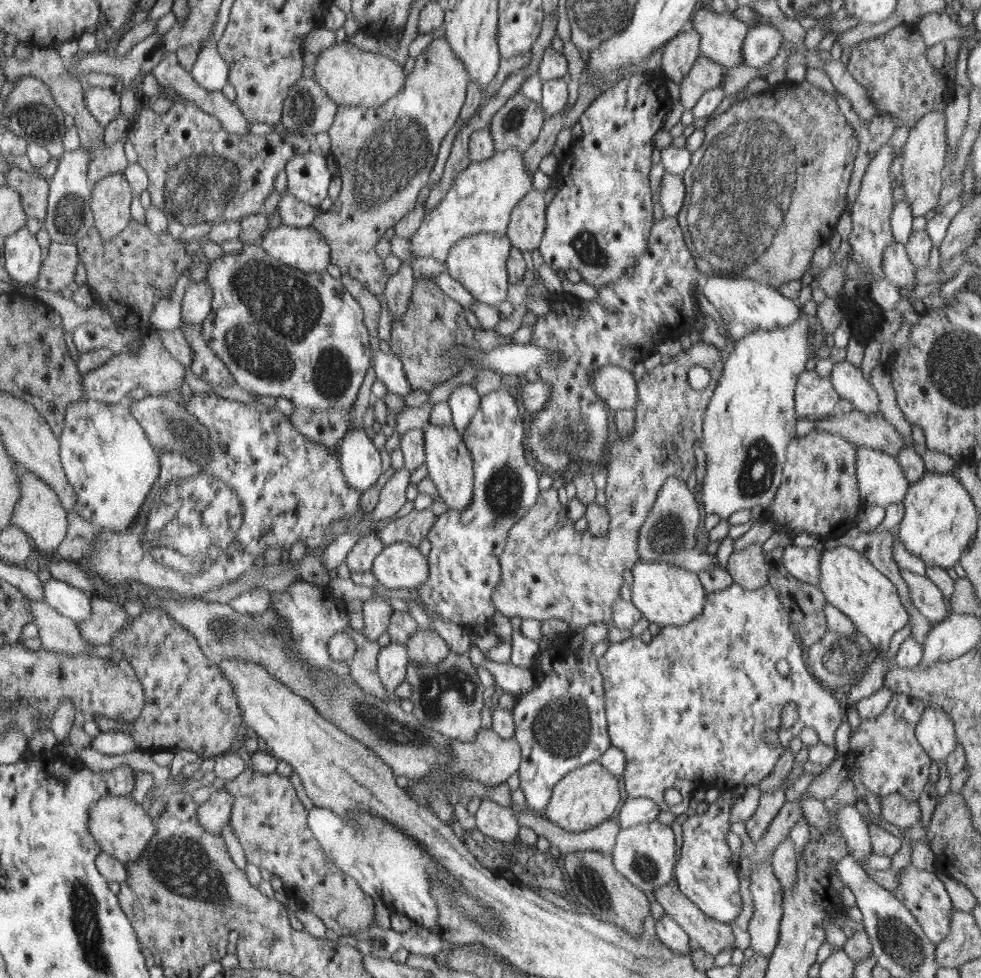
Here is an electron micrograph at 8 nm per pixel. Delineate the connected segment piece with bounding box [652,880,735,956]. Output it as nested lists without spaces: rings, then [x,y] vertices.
[[[674,880],[653,890],[655,901],[688,937],[707,954],[715,956],[723,949],[734,950],[734,938],[728,924],[716,922],[705,916],[681,892]]]

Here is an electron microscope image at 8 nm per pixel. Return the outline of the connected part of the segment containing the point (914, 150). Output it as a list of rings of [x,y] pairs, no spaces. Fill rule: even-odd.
[[[938,110],[921,115],[909,130],[904,142],[901,178],[904,200],[909,204],[913,216],[924,216],[926,212],[937,206],[946,155],[945,121],[944,113]]]

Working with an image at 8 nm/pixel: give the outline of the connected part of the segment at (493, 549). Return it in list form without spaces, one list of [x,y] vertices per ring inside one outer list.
[[[499,388],[480,398],[480,407],[473,415],[469,426],[461,432],[460,438],[468,448],[472,458],[473,490],[472,501],[465,506],[465,510],[445,510],[439,514],[432,528],[428,531],[427,538],[430,542],[428,552],[428,578],[417,588],[418,597],[429,610],[433,610],[439,618],[453,622],[463,628],[464,632],[476,622],[476,624],[490,624],[491,617],[496,610],[492,605],[492,593],[500,582],[499,557],[504,552],[508,531],[525,513],[532,508],[537,501],[537,474],[533,470],[533,464],[523,454],[521,438],[521,418],[517,412],[517,406],[513,404],[513,398],[504,388]]]

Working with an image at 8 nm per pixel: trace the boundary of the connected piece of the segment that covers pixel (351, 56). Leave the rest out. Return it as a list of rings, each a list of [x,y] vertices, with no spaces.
[[[333,44],[321,50],[313,66],[314,81],[325,91],[333,102],[345,106],[363,108],[378,107],[400,92],[404,86],[403,65],[395,63],[381,54],[371,54],[362,50]]]

